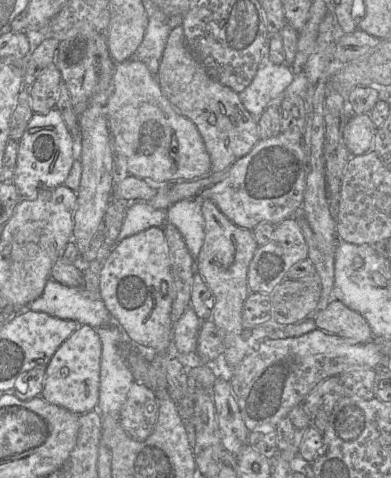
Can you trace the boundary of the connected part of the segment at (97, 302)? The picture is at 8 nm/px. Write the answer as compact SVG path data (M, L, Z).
M103 242L102 246L98 250L97 257L91 262L82 265L85 279L84 285L81 287L69 287L50 277L46 282L41 296L28 304L25 309L45 312L61 319L74 320L80 325L87 324L93 328L118 324L118 322L112 317L101 297L99 283L100 271L113 247L114 246L107 246Z

